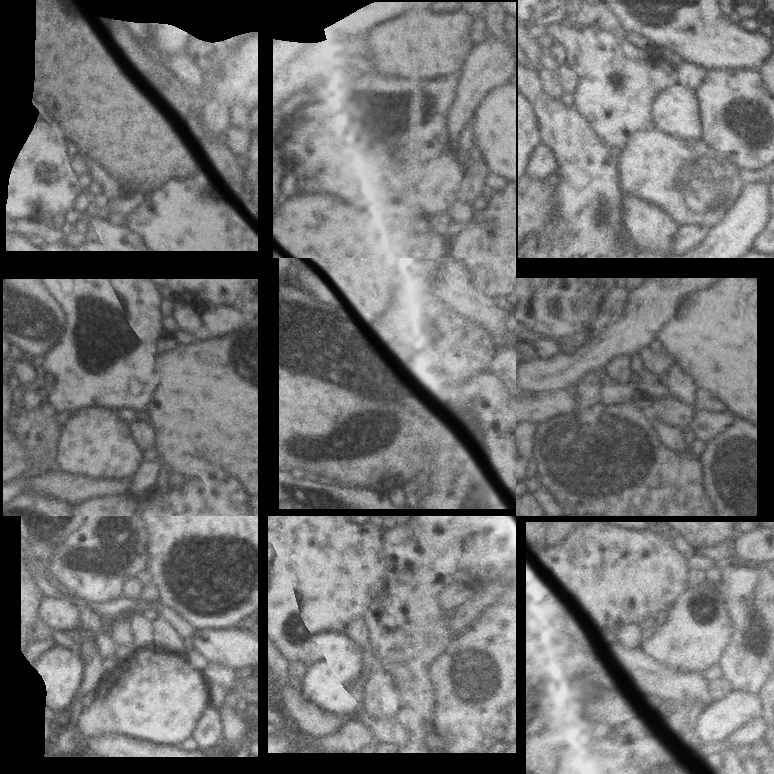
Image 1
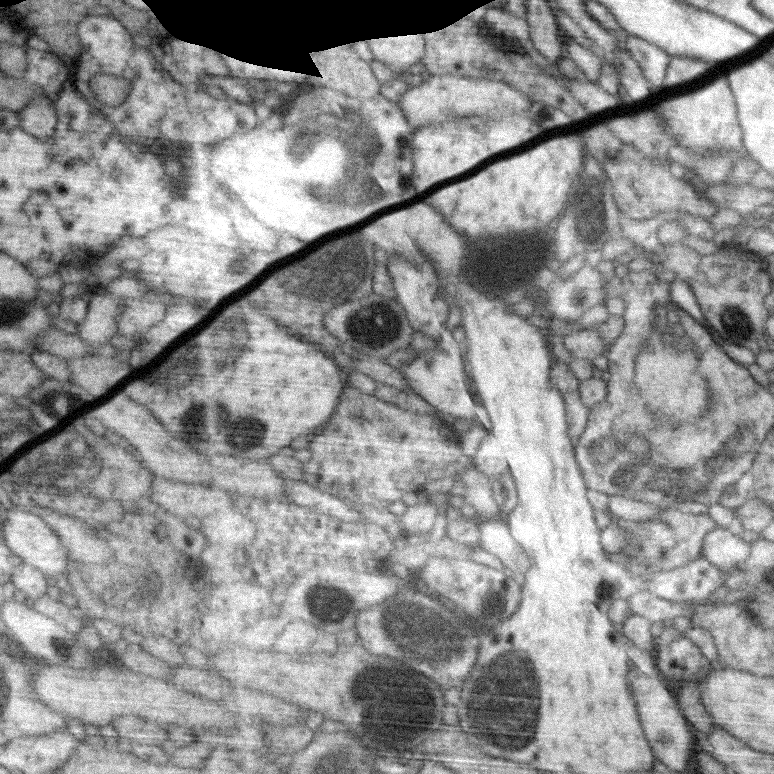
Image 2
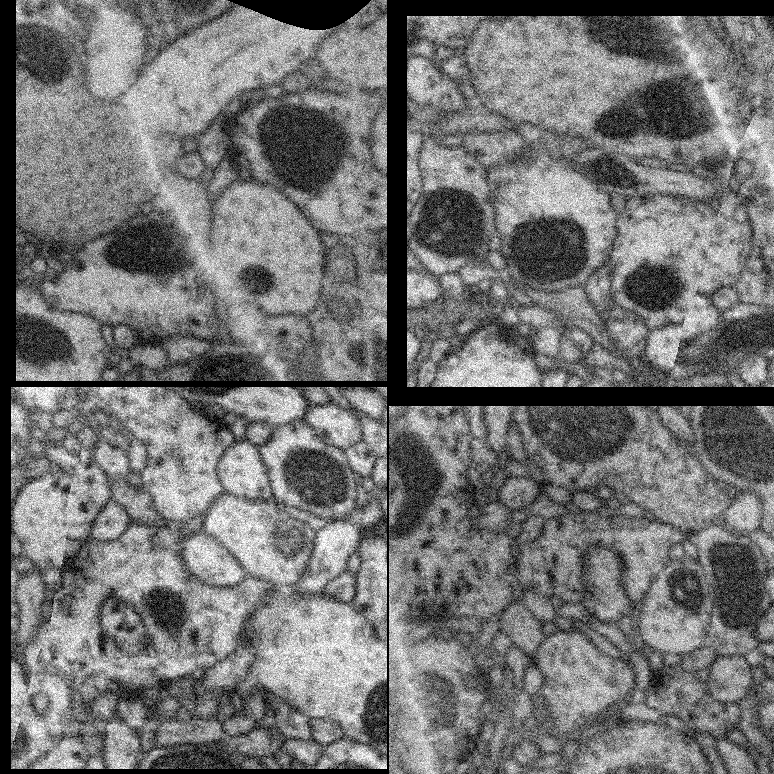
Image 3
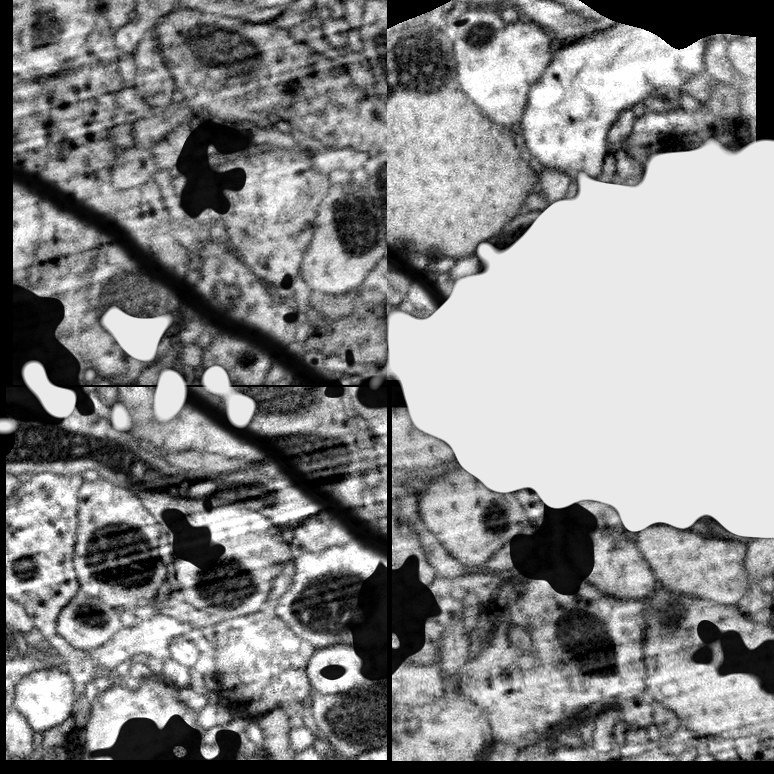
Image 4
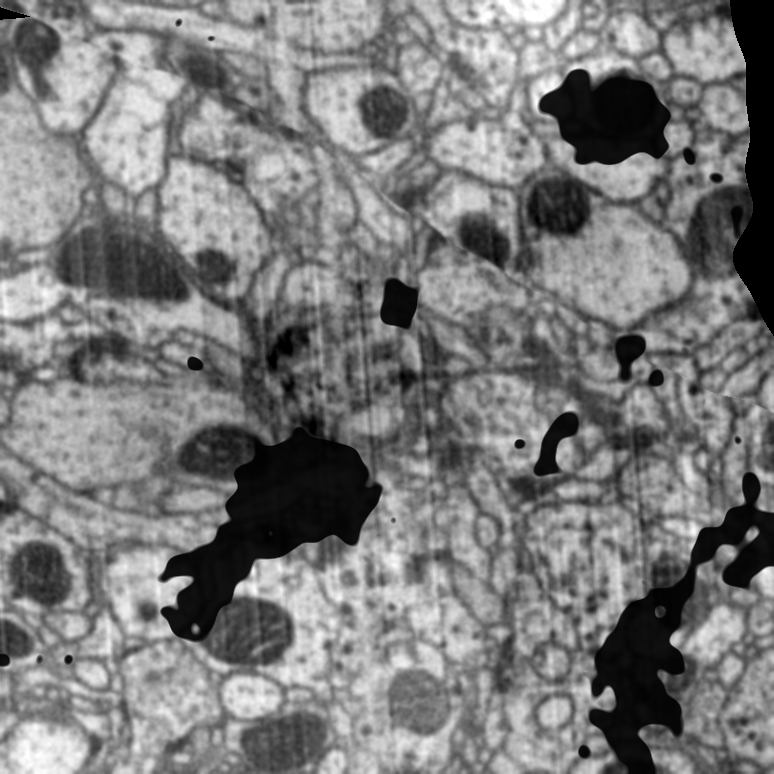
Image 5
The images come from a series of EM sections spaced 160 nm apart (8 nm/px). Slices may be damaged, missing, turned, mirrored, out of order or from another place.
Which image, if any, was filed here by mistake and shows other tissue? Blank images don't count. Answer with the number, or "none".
2

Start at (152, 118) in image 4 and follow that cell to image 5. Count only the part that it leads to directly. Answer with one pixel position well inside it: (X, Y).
(458, 518)

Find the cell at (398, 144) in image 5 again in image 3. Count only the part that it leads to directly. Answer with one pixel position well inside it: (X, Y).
(114, 521)

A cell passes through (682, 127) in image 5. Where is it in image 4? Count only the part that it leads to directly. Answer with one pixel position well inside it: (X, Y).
(765, 554)

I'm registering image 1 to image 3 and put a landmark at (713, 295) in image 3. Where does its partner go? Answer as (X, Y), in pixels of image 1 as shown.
(346, 636)

